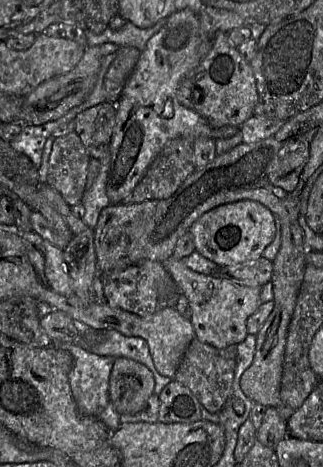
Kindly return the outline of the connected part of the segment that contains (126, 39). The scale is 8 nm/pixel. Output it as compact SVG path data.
M160 20L149 28L139 28L133 23L127 21L118 30L109 27L101 34L94 34L87 29L84 33L87 39L87 46L100 46L105 43L114 43L121 46L131 46L143 51L148 40L156 34L164 25L165 20Z

